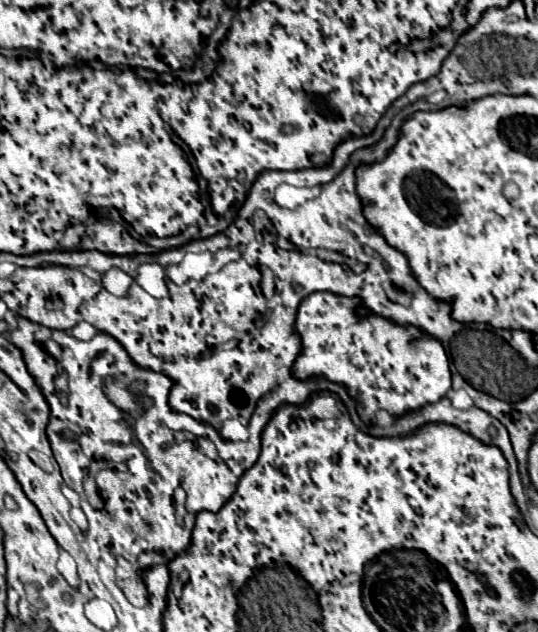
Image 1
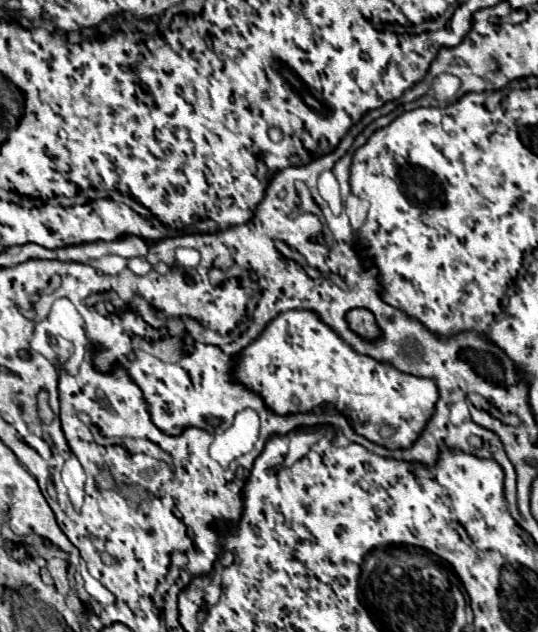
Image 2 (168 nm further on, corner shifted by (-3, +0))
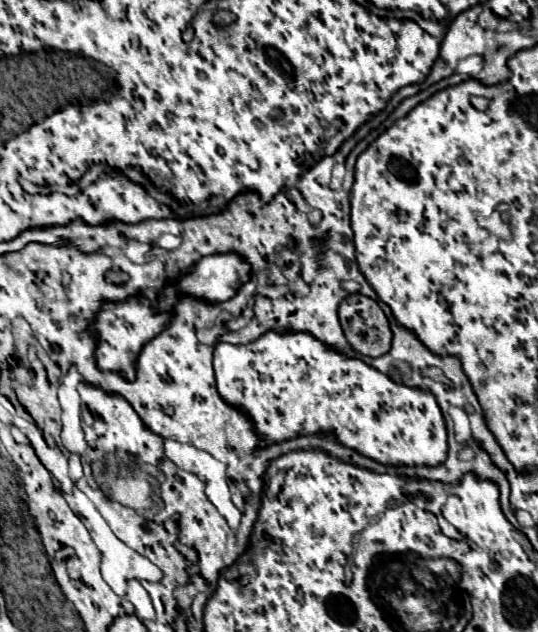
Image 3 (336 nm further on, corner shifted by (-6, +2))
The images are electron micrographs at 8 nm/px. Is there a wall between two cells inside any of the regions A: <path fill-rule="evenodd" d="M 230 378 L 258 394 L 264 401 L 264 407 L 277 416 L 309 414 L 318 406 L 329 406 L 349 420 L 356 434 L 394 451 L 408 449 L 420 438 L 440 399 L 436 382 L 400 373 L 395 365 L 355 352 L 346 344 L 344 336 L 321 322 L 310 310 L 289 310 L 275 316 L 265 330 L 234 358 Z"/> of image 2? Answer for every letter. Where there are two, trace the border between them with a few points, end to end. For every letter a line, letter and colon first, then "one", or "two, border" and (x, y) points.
A: one

